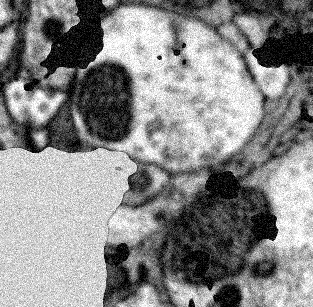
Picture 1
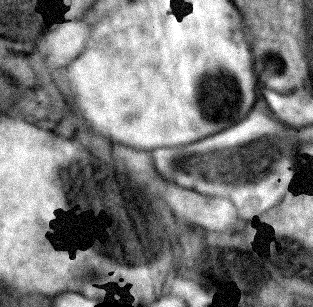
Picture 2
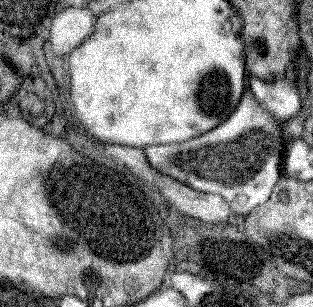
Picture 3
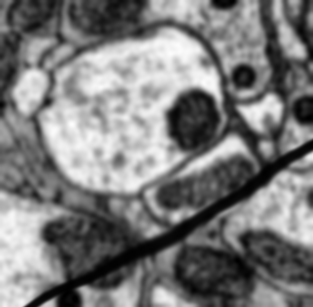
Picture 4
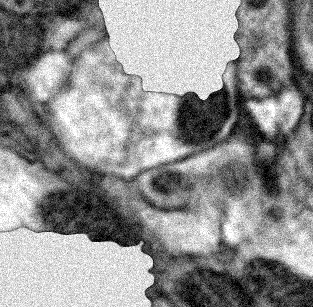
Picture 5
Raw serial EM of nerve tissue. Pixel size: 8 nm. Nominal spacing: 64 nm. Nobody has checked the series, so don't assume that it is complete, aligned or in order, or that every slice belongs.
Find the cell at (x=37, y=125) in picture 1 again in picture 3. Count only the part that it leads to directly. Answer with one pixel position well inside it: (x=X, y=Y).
(x=284, y=100)

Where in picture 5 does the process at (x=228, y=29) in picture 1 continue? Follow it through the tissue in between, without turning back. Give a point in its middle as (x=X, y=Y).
(x=89, y=38)

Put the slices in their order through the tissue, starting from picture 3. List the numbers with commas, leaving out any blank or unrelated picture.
3, 2, 4, 5, 1

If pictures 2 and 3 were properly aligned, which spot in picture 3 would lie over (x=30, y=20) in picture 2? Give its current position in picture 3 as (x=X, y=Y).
(x=26, y=3)

